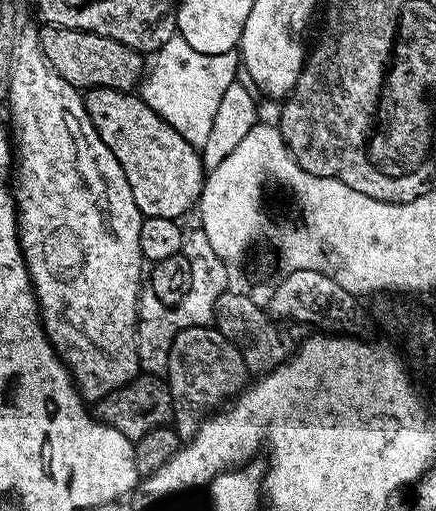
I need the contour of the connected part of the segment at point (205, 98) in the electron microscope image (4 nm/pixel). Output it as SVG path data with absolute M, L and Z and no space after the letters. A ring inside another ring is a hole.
M176 34L156 51L154 58L140 85L140 97L189 144L200 150L209 137L221 97L237 80L240 55L236 51L199 53Z

